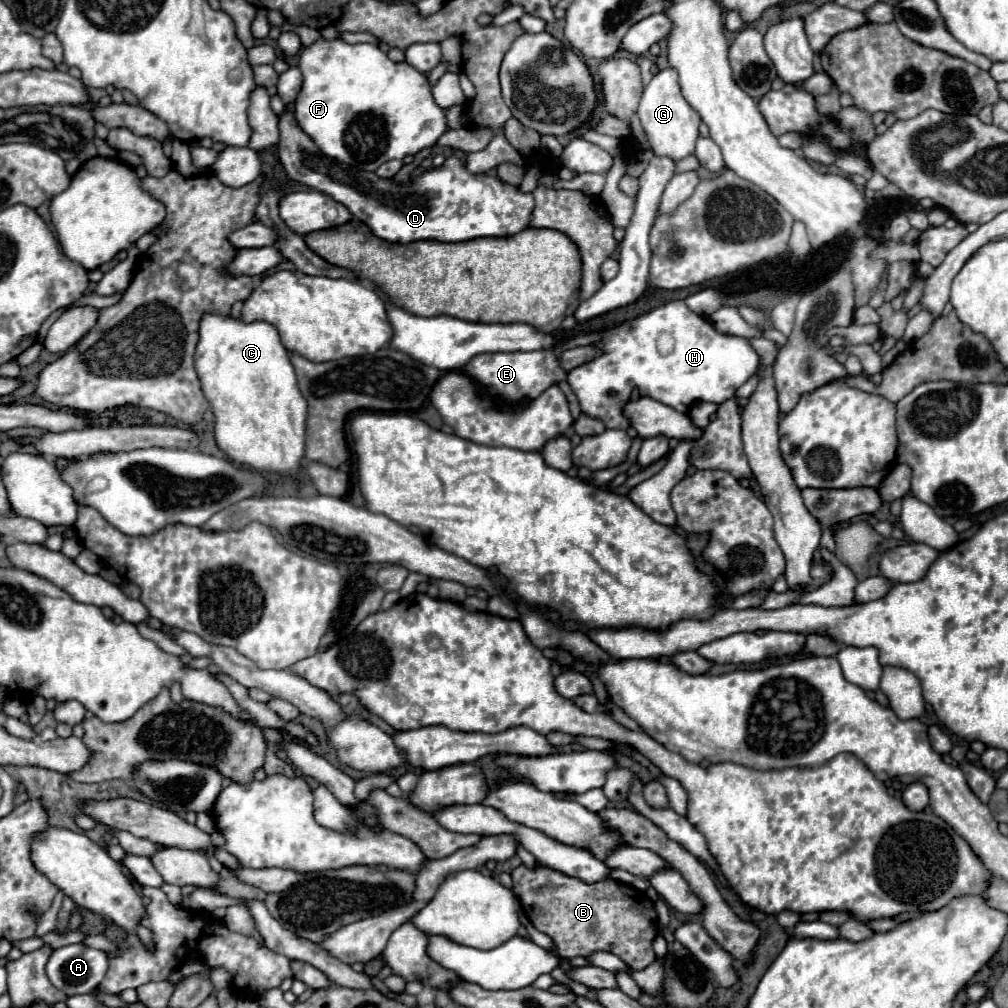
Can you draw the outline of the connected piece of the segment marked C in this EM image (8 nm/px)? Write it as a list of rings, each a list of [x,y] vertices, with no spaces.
[[[204,313],[198,333],[200,339],[194,353],[194,369],[202,383],[202,393],[210,401],[216,417],[214,433],[218,447],[226,451],[236,463],[250,465],[256,471],[294,477],[304,459],[306,399],[298,391],[290,355],[280,343],[276,327],[264,321],[244,323],[240,319],[232,319],[230,315]]]

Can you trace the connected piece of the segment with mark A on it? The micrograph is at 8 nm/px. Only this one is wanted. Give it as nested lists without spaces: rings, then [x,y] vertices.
[[[84,943],[66,945],[52,953],[46,965],[50,983],[66,995],[92,993],[108,971],[108,955]]]

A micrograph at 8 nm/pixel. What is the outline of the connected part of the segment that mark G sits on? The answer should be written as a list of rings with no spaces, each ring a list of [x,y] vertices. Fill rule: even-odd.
[[[668,67],[652,77],[652,81],[646,85],[644,95],[640,99],[638,117],[642,121],[642,127],[648,135],[648,143],[654,155],[668,155],[670,159],[684,159],[686,155],[694,153],[694,145],[698,139],[698,125],[700,115],[692,105],[682,97],[676,69]]]

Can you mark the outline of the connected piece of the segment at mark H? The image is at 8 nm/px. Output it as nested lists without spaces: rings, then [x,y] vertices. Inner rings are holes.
[[[668,301],[646,315],[604,331],[598,347],[604,355],[572,369],[568,373],[568,383],[582,411],[602,419],[610,429],[630,427],[630,421],[622,415],[622,405],[634,389],[638,389],[640,395],[648,395],[686,413],[698,401],[720,405],[734,397],[736,389],[758,369],[758,353],[750,347],[748,339],[718,333],[712,323],[690,311],[684,301]],[[660,333],[670,333],[674,337],[674,347],[668,355],[658,353]]]

